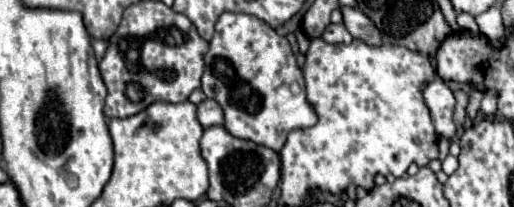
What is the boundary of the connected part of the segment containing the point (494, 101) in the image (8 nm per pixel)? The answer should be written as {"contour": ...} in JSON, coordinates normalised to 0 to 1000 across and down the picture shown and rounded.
{"contour":[[[949,430],[946,459],[942,459],[942,478],[938,478],[934,527],[938,527],[949,565],[961,565],[961,556],[965,556],[965,527],[969,527],[969,440]]]}

